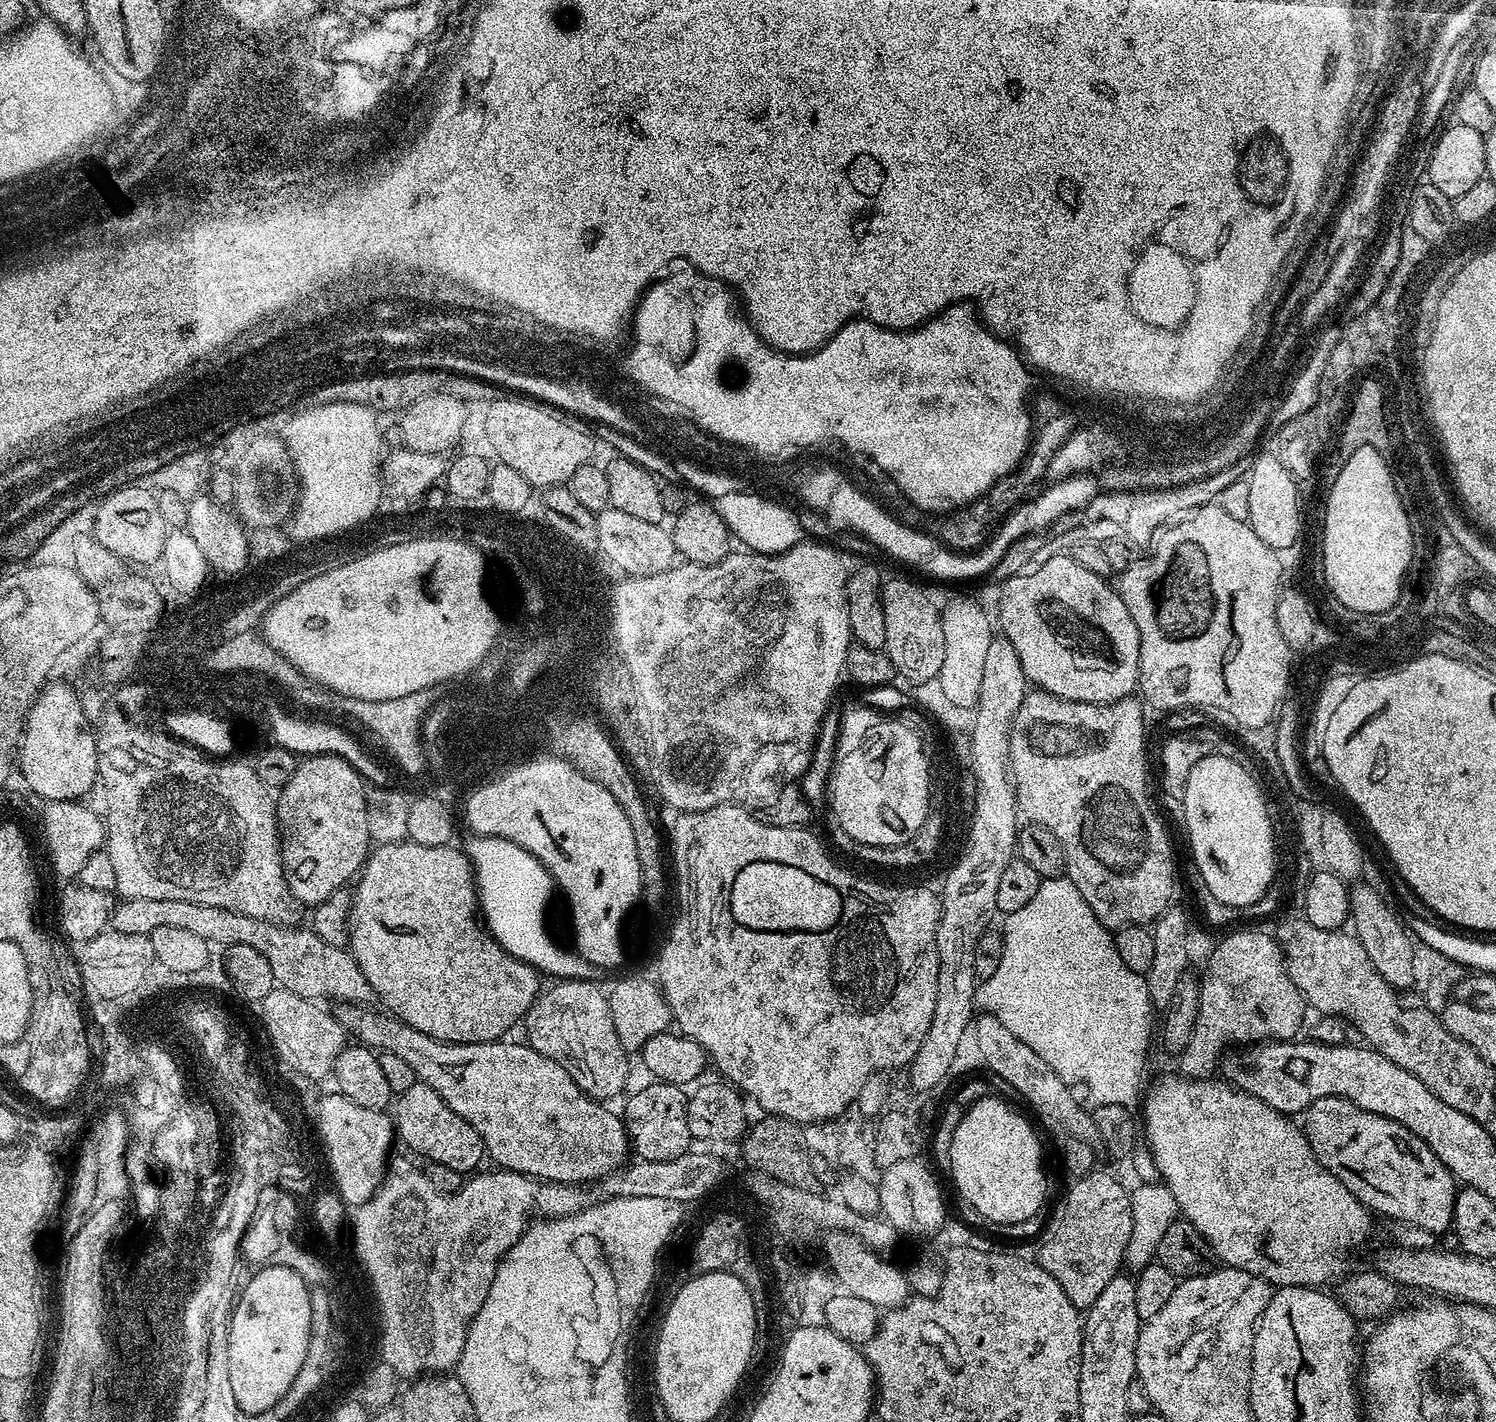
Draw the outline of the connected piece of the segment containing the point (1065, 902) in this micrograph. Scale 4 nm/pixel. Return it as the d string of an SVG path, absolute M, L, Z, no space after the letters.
M1063 875L1041 879L1038 894L1022 910L1003 917L1004 949L996 973L976 989L977 1005L989 1016L998 1018L1014 1038L1026 1042L1038 1057L1044 1057L1076 1088L1077 1102L1093 1110L1107 1103L1127 1105L1140 1088L1148 1047L1154 1044L1152 1006L1147 982L1141 973L1130 970L1118 955L1115 935L1086 906L1078 886Z

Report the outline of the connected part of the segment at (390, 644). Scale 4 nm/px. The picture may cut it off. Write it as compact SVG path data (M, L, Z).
M420 541L419 544L407 543L404 548L374 548L363 554L356 554L353 560L340 564L337 568L328 568L325 572L317 571L308 580L302 582L293 592L281 597L283 604L276 605L268 616L268 637L278 648L287 652L304 668L305 677L330 692L346 695L355 700L377 701L384 699L402 698L403 695L414 694L424 689L432 690L435 684L444 684L455 676L474 672L477 666L488 655L487 647L491 644L496 617L480 595L481 555L462 544L447 541Z

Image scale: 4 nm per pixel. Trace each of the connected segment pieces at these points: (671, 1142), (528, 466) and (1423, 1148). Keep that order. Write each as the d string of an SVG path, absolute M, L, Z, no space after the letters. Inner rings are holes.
M648 1083L652 1084L638 1089L625 1102L624 1112L622 1111L624 1129L628 1131L631 1151L639 1159L666 1162L670 1158L678 1158L682 1153L689 1151L693 1143L688 1125L689 1093L679 1084Z
M523 398L519 403L495 404L488 415L488 432L491 435L490 448L493 453L502 458L507 466L518 470L522 478L531 484L533 489L545 490L556 485L567 485L572 475L580 466L589 463L592 456L592 432L581 417L564 412L552 404L545 404L539 400Z
M1331 1096L1330 1098L1318 1098L1318 1102L1314 1102L1307 1108L1302 1116L1302 1127L1304 1135L1307 1136L1314 1154L1318 1158L1318 1162L1322 1162L1322 1166L1326 1166L1326 1170L1330 1170L1330 1174L1334 1174L1334 1178L1338 1178L1338 1182L1342 1182L1342 1186L1346 1186L1346 1190L1350 1190L1350 1194L1358 1197L1364 1203L1365 1208L1376 1214L1381 1212L1384 1218L1388 1220L1410 1222L1414 1226L1422 1226L1422 1230L1430 1230L1437 1234L1443 1234L1444 1231L1449 1231L1452 1228L1458 1181L1452 1175L1452 1171L1438 1158L1438 1154L1434 1154L1434 1150L1430 1150L1430 1146L1426 1146L1426 1142L1422 1142L1422 1138L1418 1138L1413 1132L1406 1130L1406 1126L1402 1126L1390 1118L1382 1118L1382 1114L1370 1114L1340 1096Z

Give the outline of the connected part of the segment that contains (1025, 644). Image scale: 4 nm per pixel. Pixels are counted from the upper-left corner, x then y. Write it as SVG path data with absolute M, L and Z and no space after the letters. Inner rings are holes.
M1070 555L1052 556L1045 564L1039 564L1021 575L1011 576L999 589L998 628L1014 642L1029 685L1074 702L1113 704L1129 699L1140 682L1140 639L1138 626L1134 626L1134 618L1130 618L1130 610L1126 610L1119 591L1113 585L1111 588L1105 577L1090 574L1086 566L1078 566Z

